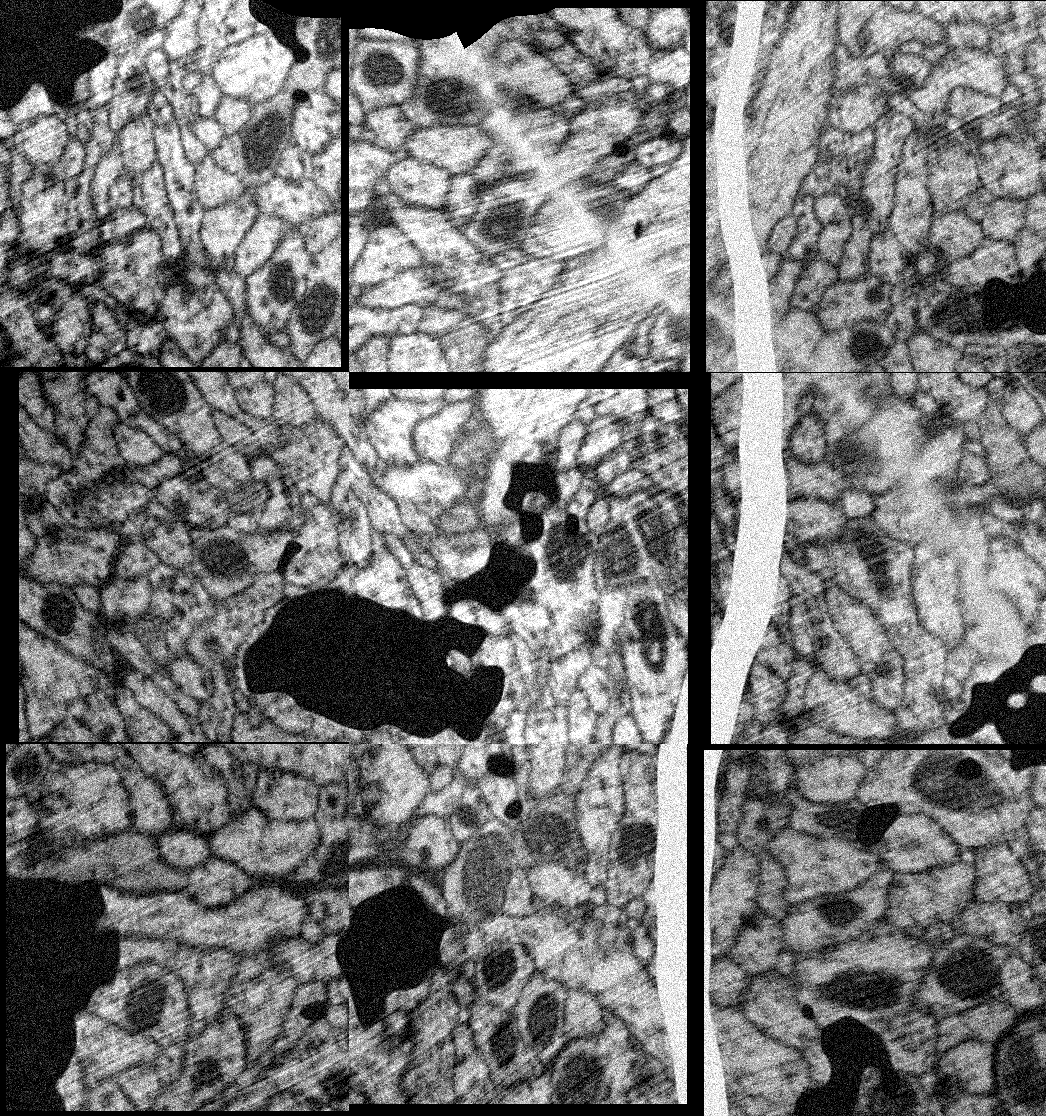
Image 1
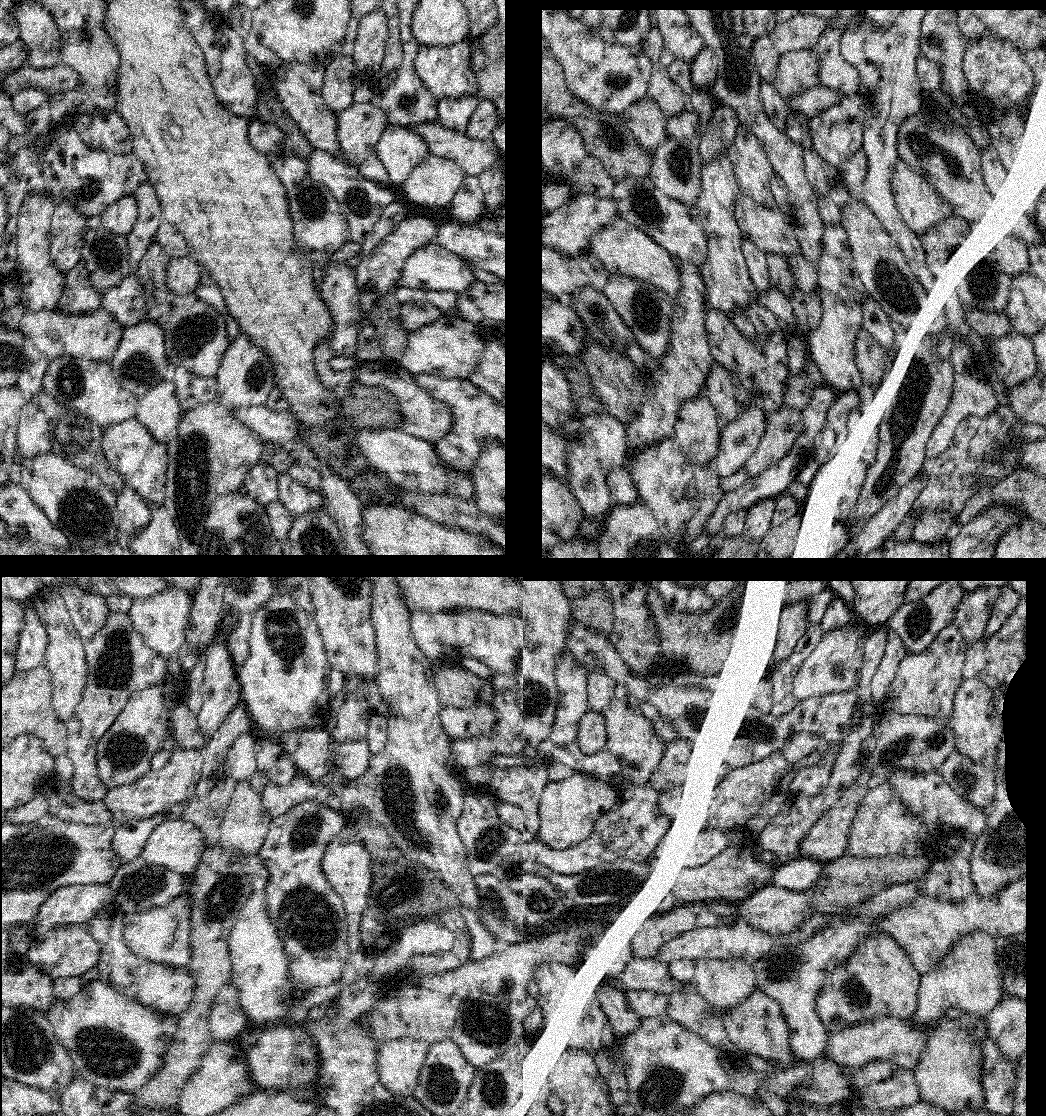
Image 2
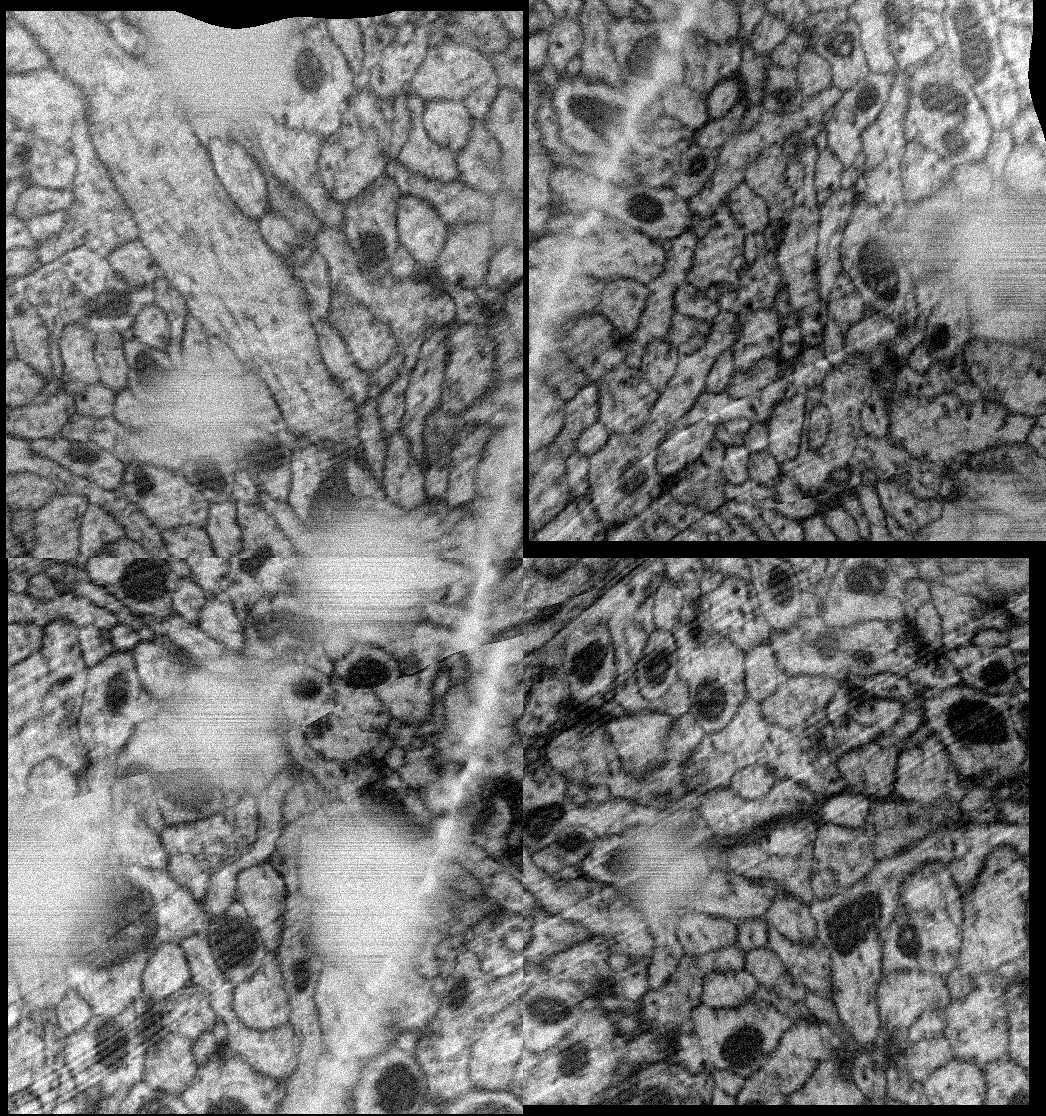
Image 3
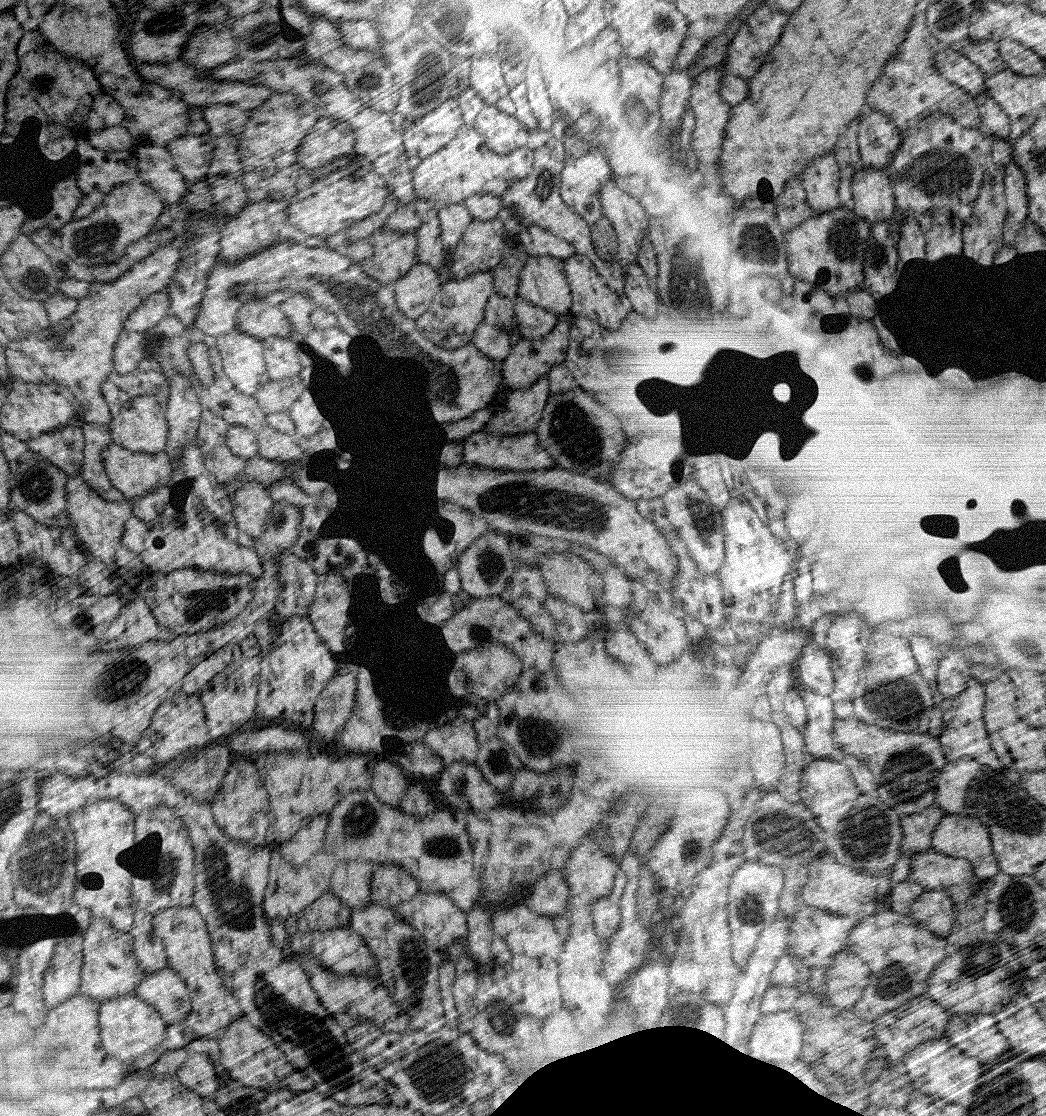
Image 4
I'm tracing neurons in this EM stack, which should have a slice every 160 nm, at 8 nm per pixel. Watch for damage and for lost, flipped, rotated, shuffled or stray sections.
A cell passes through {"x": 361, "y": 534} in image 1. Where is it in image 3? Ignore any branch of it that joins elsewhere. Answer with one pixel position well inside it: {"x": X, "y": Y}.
{"x": 623, "y": 478}

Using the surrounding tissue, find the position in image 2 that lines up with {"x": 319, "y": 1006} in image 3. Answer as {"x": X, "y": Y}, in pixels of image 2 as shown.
{"x": 223, "y": 954}

